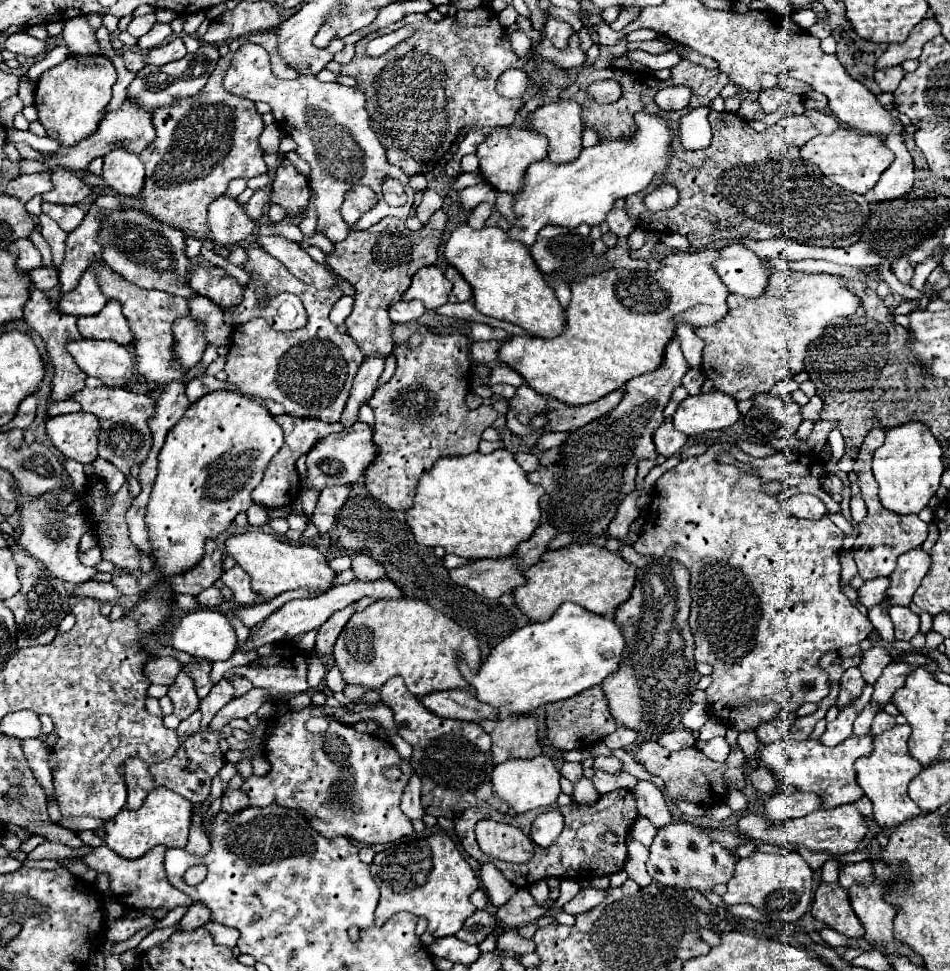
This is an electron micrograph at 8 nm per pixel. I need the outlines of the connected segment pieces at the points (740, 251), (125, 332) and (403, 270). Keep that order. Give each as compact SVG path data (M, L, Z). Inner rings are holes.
M741 243L721 247L717 261L713 261L713 269L731 293L749 297L761 295L769 277L765 261L761 261L753 251L749 251Z
M107 301L103 311L93 317L79 317L77 327L85 339L109 339L119 345L129 345L133 341L129 323L121 313L119 301Z
M437 211L433 219L419 231L409 231L401 219L385 217L377 225L365 231L351 231L345 241L335 245L335 251L327 255L329 269L347 279L355 289L353 313L347 317L347 335L359 345L365 357L379 355L389 357L393 351L389 327L391 319L387 315L389 305L401 301L401 295L409 289L413 275L427 265L435 265L441 237L447 227L447 215Z

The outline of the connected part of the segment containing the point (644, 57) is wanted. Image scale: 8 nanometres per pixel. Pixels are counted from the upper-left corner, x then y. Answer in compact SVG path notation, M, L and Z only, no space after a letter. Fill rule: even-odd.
M671 49L671 51L663 53L663 55L649 55L649 53L643 53L643 51L627 51L625 55L631 61L637 61L637 63L649 67L649 69L671 69L683 59L679 49Z

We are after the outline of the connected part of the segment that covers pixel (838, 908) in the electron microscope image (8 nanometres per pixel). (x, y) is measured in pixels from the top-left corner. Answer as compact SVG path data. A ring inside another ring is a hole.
M821 883L815 891L811 913L817 921L825 923L827 927L835 929L837 933L843 933L845 937L859 939L865 935L863 925L859 923L857 915L851 909L849 895L839 883Z

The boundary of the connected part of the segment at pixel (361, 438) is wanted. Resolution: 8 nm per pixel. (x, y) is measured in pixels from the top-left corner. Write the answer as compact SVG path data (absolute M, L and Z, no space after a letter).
M355 423L353 427L341 431L341 433L333 433L325 439L321 439L307 455L307 469L309 475L303 479L303 487L309 489L325 489L325 487L333 487L333 485L353 485L357 481L361 481L365 477L365 471L373 465L377 457L377 447L373 443L373 431L367 423Z

